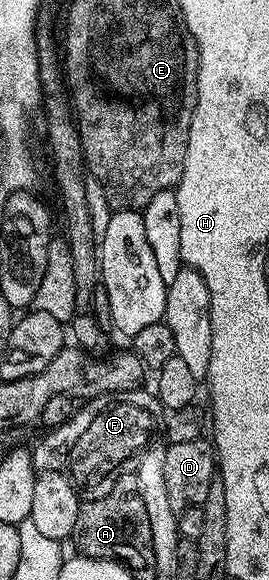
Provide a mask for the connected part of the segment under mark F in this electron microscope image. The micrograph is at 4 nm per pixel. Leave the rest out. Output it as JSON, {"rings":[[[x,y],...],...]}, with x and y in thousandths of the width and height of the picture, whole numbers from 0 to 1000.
{"rings":[[[532,672],[405,674],[327,686],[312,693],[323,697],[297,700],[238,736],[178,741],[175,752],[112,772],[115,800],[134,814],[253,812],[312,862],[390,857],[446,817],[442,797],[528,779],[565,762],[576,707],[595,707],[599,697],[558,672]]]}

